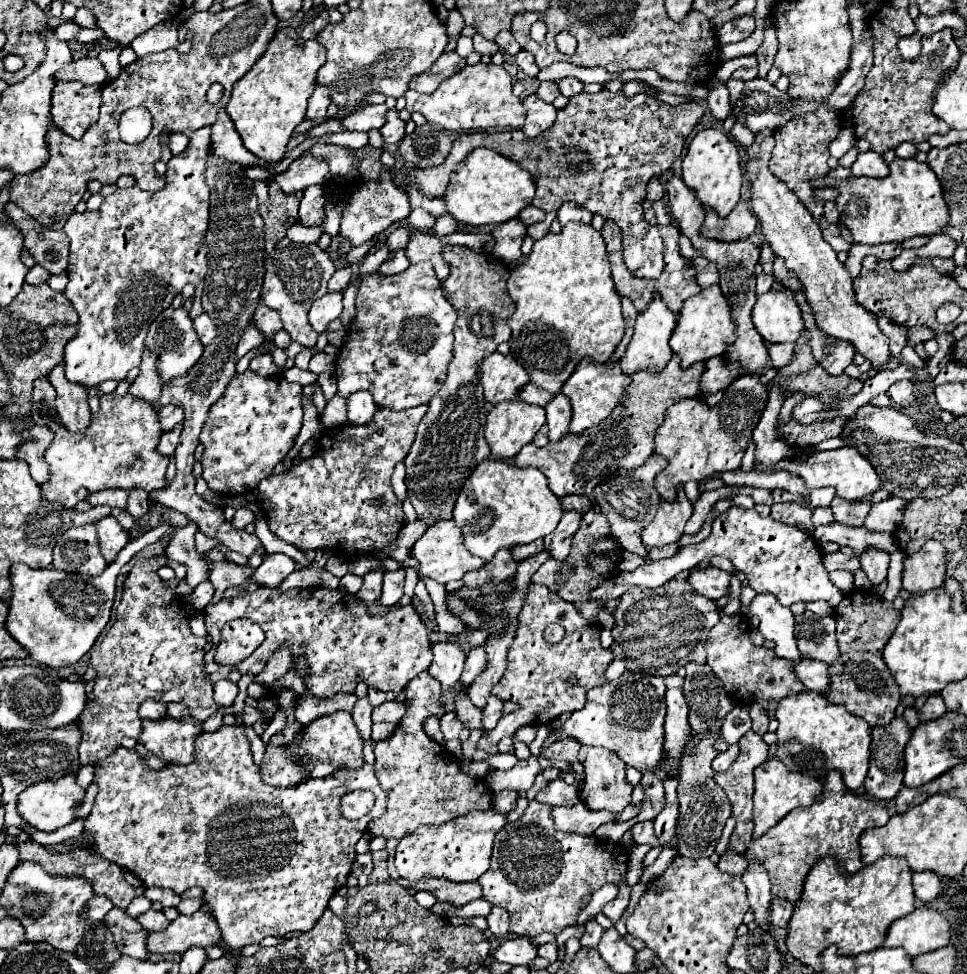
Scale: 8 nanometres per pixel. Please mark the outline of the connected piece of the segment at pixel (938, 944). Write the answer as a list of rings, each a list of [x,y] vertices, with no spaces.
[[[920,906],[912,914],[898,918],[890,924],[884,946],[902,946],[910,958],[916,958],[918,954],[926,954],[946,946],[948,938],[950,932],[944,916],[932,908]]]

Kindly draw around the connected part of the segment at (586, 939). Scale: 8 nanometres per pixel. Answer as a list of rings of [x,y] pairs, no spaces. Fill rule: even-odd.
[[[594,918],[588,920],[586,922],[586,932],[584,932],[582,940],[580,940],[580,946],[582,948],[596,948],[600,938],[602,938],[602,934],[604,934],[604,928]]]

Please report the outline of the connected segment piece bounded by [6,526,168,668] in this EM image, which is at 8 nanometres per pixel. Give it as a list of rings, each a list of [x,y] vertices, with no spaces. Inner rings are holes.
[[[152,528],[144,532],[140,538],[130,540],[124,550],[116,556],[116,562],[108,564],[108,568],[100,576],[78,576],[70,572],[60,572],[52,568],[32,570],[26,564],[12,564],[10,582],[12,582],[12,598],[10,598],[10,614],[6,620],[6,628],[16,642],[20,642],[26,652],[40,664],[50,668],[74,666],[80,658],[92,648],[98,634],[104,630],[110,618],[110,608],[114,602],[116,576],[120,568],[148,544],[158,542],[168,528]]]

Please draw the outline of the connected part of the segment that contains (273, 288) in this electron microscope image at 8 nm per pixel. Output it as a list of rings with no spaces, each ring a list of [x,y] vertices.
[[[282,238],[274,250],[266,256],[266,274],[260,292],[260,302],[268,308],[278,310],[284,320],[284,330],[292,336],[292,340],[300,342],[306,348],[314,348],[318,334],[308,324],[308,310],[312,302],[324,296],[326,284],[334,274],[332,260],[320,250],[318,244],[294,244],[288,238]]]

